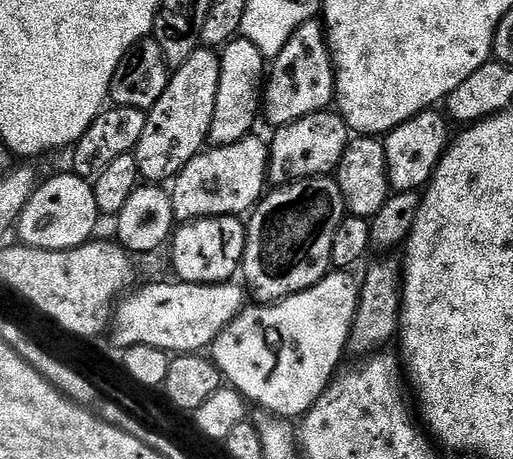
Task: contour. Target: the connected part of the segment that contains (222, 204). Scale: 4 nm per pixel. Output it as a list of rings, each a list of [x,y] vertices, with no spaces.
[[[256,134],[230,145],[203,149],[173,179],[173,188],[170,188],[173,217],[180,222],[207,216],[243,217],[243,212],[249,213],[265,193],[268,160],[269,145]]]

